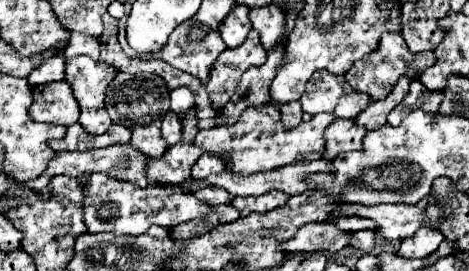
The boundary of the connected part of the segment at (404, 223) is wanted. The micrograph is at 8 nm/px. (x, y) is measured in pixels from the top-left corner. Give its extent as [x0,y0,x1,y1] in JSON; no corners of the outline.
[332,199,442,239]

